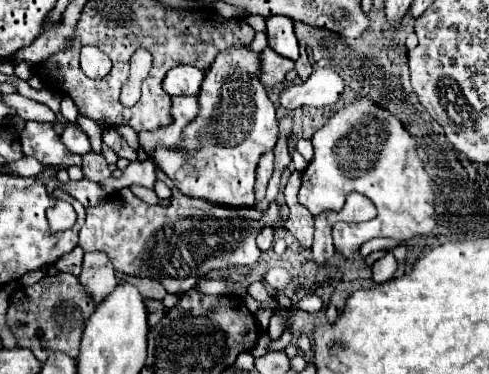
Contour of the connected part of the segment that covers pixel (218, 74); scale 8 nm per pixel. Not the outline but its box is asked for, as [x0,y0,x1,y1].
[154,47,278,209]

